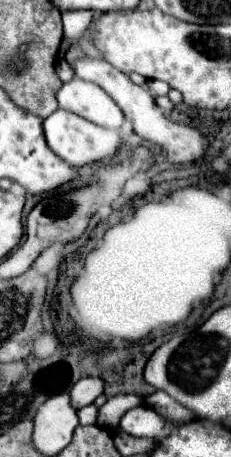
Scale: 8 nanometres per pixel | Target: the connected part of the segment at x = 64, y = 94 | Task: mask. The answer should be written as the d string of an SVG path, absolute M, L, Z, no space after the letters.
M74 77L56 91L60 109L68 109L100 127L118 129L124 123L124 113L106 91L90 81Z

